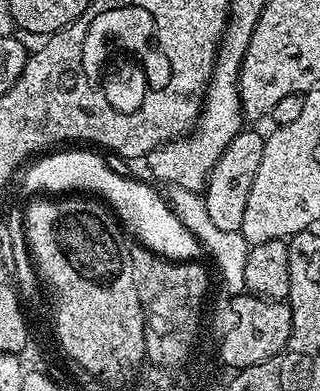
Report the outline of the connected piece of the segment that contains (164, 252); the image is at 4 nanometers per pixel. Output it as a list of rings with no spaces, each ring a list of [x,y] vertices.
[[[64,148],[47,153],[35,159],[25,169],[22,184],[29,196],[73,192],[95,195],[108,204],[121,227],[131,237],[133,235],[141,247],[150,249],[156,256],[180,263],[191,263],[203,255],[201,244],[194,238],[194,234],[183,226],[162,192],[160,194],[150,185],[116,172],[100,155],[94,153],[97,151],[86,148],[70,149]]]

